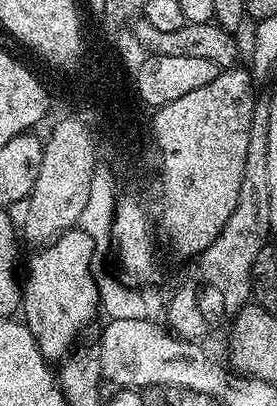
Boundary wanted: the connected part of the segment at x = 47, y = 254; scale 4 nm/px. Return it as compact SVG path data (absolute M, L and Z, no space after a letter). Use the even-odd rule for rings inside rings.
M75 226L35 252L26 264L26 280L24 276L20 284L20 312L26 315L24 323L36 338L43 358L58 362L70 355L81 332L93 322L94 315L99 315L98 287L92 271L96 251L92 238Z

